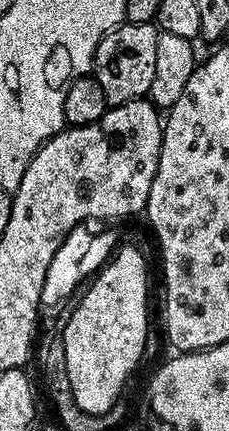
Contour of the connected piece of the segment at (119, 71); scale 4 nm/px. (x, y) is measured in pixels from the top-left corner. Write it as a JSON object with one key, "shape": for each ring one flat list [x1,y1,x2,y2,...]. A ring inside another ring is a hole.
{"shape":[[123,21,112,31,107,31,106,36,94,54,93,76,104,85,107,104,117,105,126,103,129,99,141,99,149,96,152,77,156,77,156,41,160,34,159,28,154,23,131,23]]}

